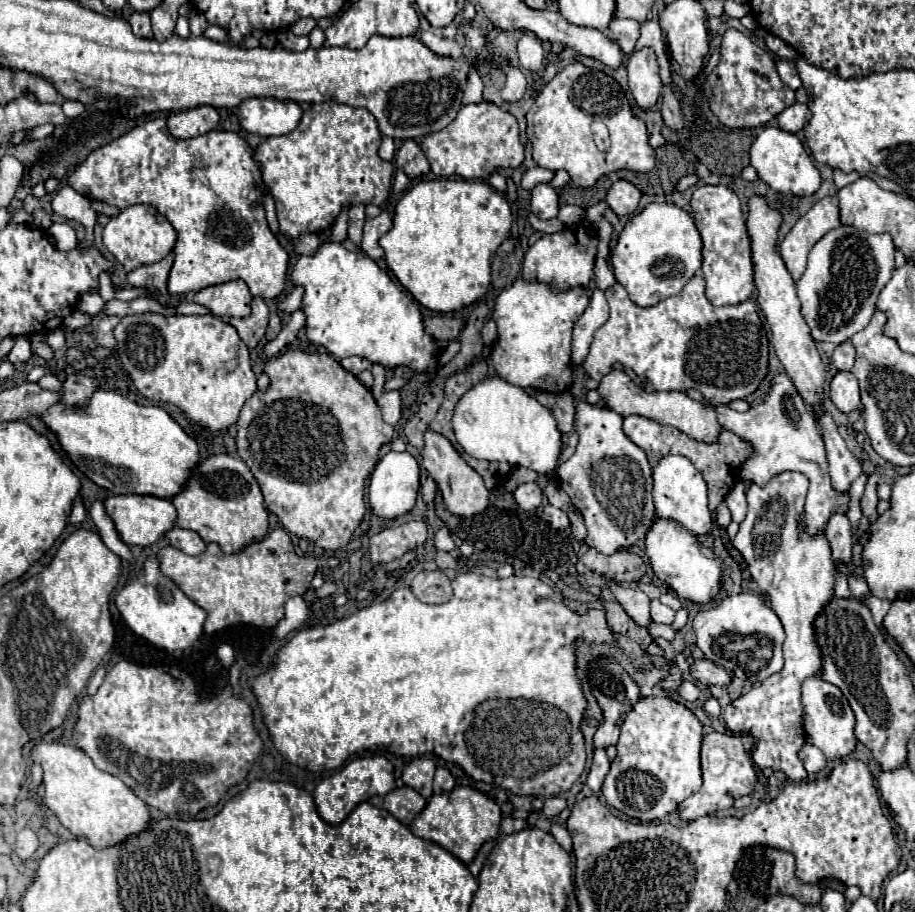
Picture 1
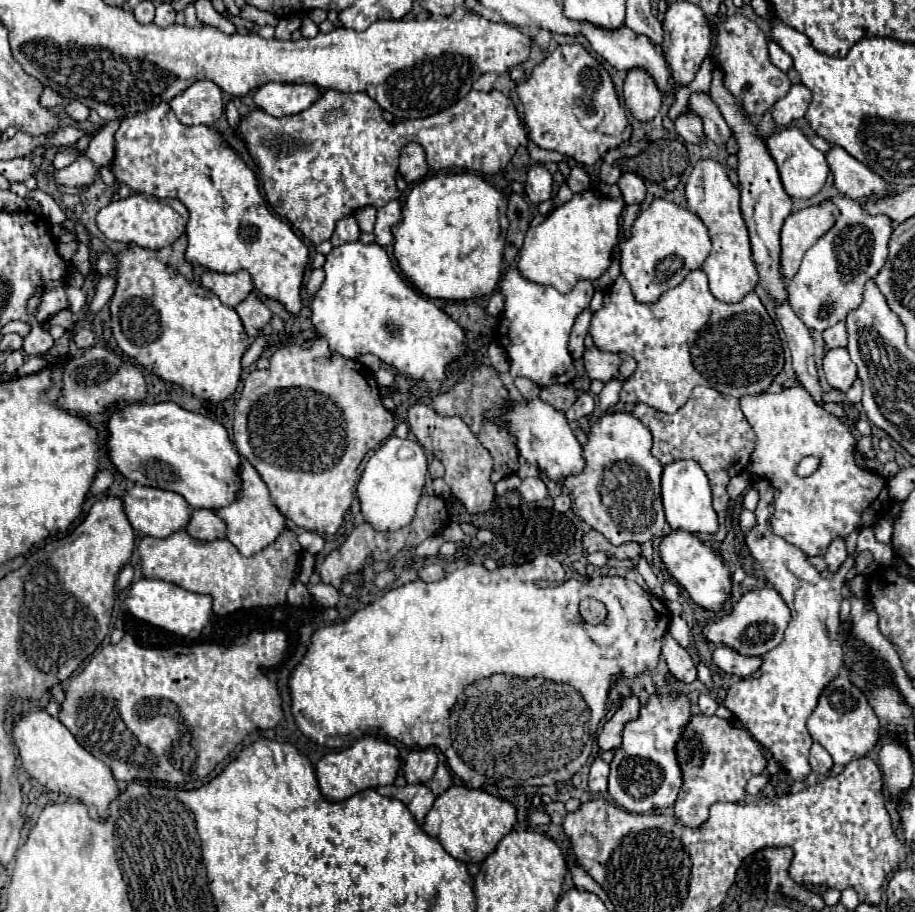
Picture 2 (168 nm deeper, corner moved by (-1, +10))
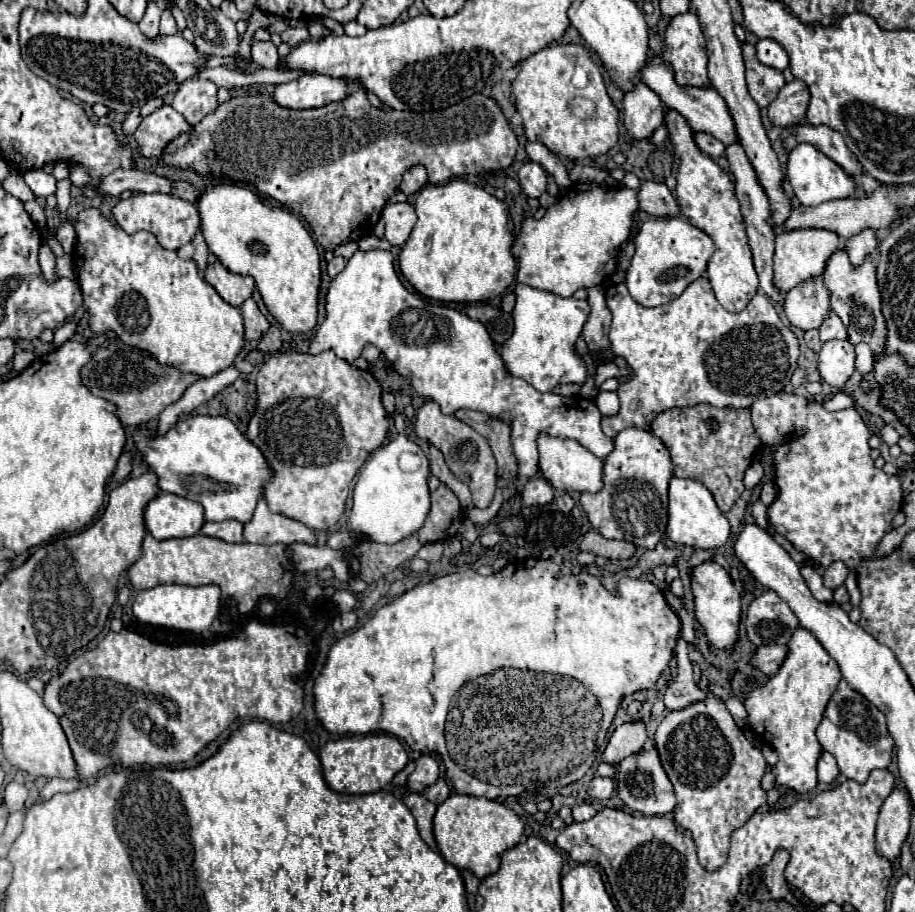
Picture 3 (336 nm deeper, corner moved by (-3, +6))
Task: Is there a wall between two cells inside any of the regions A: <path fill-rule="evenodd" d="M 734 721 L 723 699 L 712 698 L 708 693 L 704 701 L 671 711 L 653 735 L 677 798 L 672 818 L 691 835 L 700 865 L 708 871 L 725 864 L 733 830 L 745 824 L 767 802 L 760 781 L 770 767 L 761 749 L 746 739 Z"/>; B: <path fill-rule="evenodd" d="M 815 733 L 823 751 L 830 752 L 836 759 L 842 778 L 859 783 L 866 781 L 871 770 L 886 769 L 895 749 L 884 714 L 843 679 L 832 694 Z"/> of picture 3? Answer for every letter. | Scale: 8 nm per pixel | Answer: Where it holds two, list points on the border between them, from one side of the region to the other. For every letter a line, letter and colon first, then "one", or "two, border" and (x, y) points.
A: one
B: one

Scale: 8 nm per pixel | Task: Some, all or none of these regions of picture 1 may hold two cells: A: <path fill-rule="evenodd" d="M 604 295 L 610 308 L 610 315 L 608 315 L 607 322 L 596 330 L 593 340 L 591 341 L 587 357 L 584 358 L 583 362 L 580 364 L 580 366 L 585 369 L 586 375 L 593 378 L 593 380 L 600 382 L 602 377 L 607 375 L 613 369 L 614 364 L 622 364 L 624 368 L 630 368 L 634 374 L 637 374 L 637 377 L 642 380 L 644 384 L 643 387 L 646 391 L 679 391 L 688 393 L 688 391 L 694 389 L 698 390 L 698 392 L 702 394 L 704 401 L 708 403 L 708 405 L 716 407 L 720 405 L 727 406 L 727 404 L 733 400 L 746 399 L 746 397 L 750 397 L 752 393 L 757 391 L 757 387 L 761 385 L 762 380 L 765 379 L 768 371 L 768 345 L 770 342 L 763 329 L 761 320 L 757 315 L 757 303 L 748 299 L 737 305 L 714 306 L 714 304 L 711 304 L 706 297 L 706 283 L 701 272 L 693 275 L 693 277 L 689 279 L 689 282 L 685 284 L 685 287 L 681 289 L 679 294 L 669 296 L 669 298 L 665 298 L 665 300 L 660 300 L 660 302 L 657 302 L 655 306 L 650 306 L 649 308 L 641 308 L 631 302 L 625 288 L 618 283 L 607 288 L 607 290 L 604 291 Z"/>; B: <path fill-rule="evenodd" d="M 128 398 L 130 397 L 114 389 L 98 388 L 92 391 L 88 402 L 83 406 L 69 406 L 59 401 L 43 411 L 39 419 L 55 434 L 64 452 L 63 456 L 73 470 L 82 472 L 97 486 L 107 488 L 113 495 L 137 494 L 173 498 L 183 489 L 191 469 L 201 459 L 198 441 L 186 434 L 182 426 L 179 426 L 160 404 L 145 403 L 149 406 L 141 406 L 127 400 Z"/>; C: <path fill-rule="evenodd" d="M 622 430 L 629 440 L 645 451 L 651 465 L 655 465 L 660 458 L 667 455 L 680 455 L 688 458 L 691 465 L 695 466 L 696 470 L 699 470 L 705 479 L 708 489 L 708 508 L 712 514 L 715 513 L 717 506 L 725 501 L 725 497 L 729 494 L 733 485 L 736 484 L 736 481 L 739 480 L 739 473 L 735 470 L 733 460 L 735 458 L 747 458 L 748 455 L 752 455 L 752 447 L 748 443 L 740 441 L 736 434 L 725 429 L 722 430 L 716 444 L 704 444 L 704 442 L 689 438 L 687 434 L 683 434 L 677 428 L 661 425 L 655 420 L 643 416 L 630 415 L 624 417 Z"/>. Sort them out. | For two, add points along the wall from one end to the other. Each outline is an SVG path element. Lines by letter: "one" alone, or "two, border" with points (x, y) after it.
A: one
B: one
C: one

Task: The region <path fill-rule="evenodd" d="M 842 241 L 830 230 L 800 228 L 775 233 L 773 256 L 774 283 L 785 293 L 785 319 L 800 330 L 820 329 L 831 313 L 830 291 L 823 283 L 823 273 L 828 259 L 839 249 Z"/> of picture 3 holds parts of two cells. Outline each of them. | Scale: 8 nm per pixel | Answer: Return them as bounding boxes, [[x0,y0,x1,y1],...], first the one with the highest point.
[[774,228,841,293],[785,275,832,330]]

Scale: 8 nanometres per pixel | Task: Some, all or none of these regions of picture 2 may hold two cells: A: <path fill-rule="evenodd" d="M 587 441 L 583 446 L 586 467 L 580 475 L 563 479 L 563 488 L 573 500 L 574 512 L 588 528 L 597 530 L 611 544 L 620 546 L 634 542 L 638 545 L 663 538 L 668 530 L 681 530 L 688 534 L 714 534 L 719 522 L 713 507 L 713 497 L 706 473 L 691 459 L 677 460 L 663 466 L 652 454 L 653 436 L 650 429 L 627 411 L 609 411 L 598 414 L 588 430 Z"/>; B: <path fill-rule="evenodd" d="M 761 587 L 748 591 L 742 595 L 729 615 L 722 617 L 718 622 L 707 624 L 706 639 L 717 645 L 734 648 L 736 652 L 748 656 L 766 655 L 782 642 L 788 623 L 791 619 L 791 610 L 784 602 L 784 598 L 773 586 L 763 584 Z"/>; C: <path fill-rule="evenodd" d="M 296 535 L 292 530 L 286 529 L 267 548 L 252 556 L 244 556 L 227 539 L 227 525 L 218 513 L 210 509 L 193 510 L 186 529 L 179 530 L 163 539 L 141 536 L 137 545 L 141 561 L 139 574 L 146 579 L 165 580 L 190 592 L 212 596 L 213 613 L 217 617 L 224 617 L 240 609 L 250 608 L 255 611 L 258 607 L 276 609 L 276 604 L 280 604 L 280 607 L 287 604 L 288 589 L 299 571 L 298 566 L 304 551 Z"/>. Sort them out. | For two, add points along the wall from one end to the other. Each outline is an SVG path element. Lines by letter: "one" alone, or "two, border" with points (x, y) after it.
A: two, border (663, 466), (660, 477), (660, 496), (668, 527)
B: one
C: two, border (185, 531), (193, 537), (203, 540), (226, 539)

